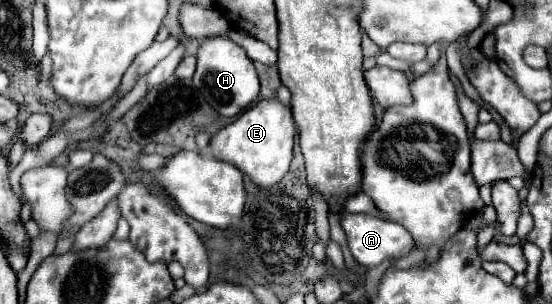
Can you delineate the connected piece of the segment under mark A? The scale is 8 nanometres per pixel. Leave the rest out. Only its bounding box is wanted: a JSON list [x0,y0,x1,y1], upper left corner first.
[340,214,412,268]

